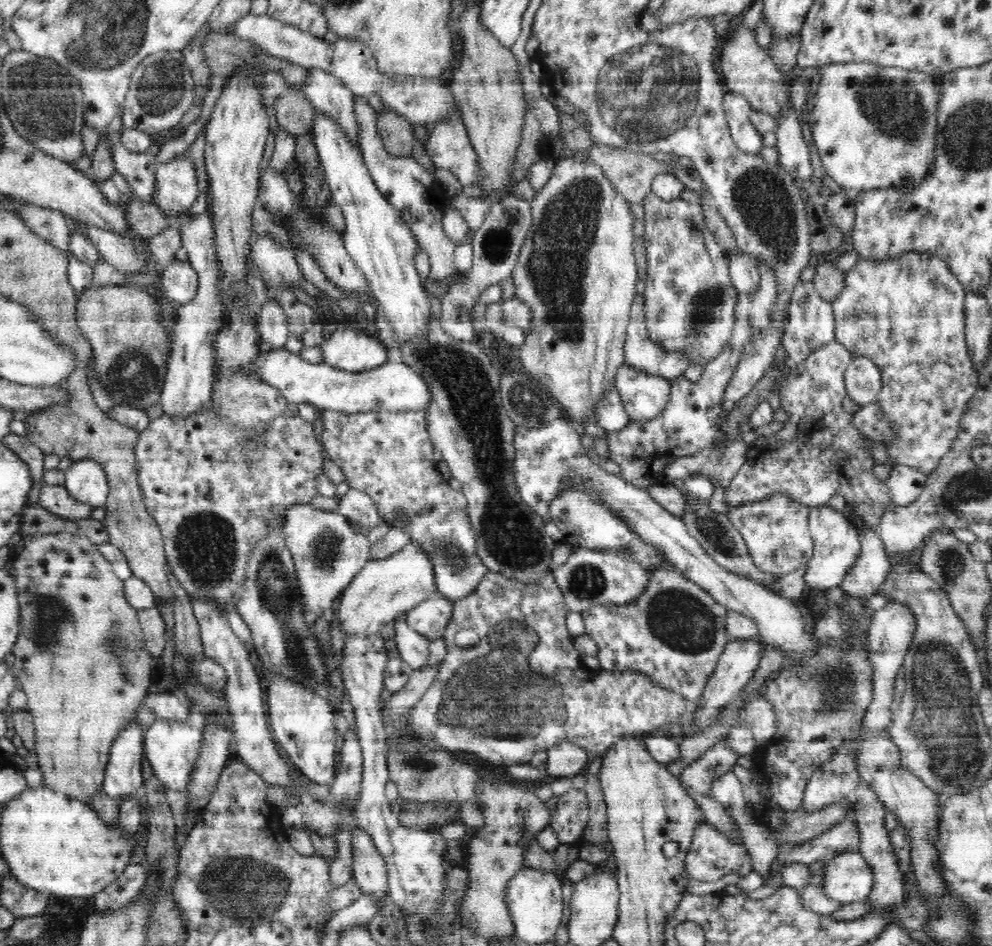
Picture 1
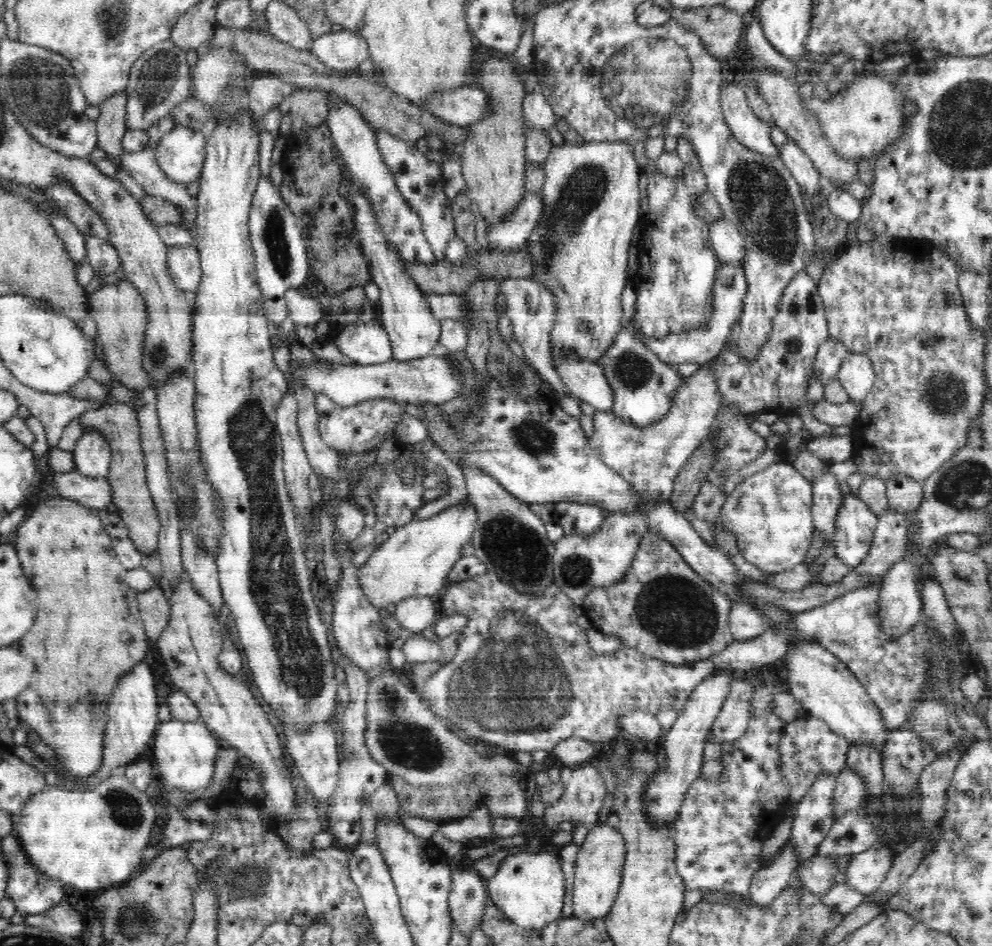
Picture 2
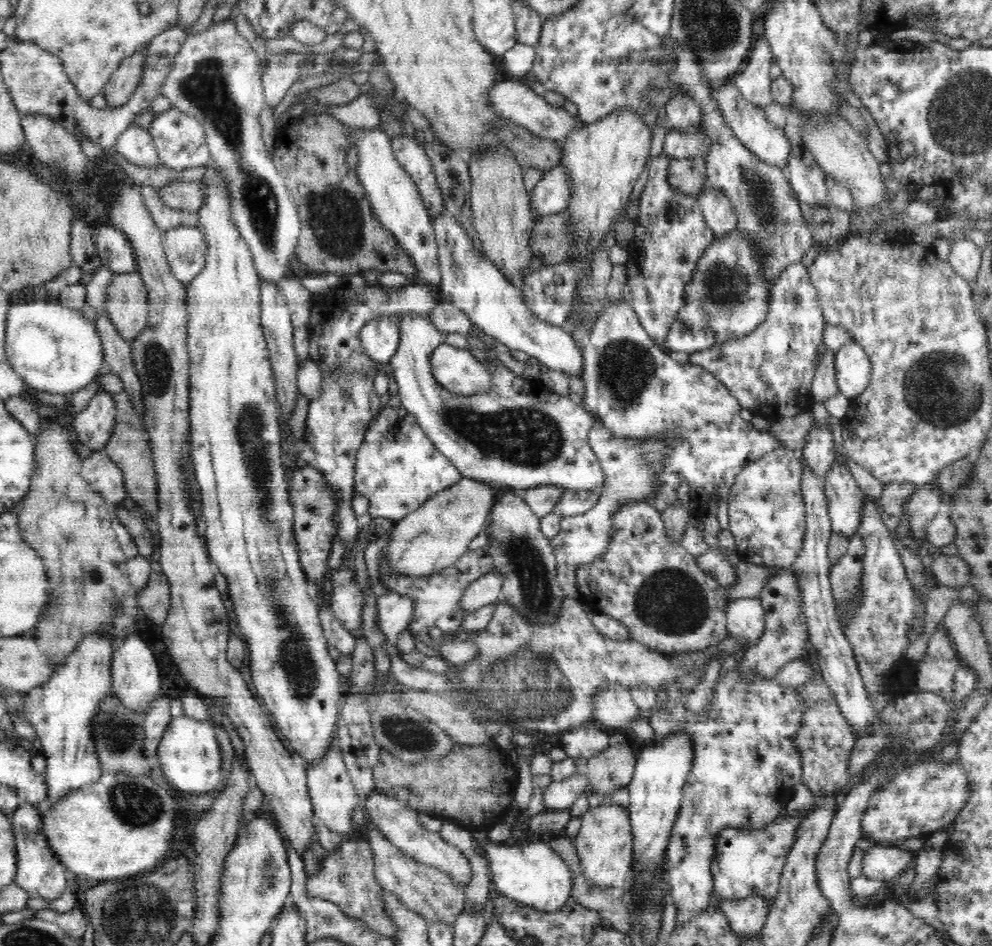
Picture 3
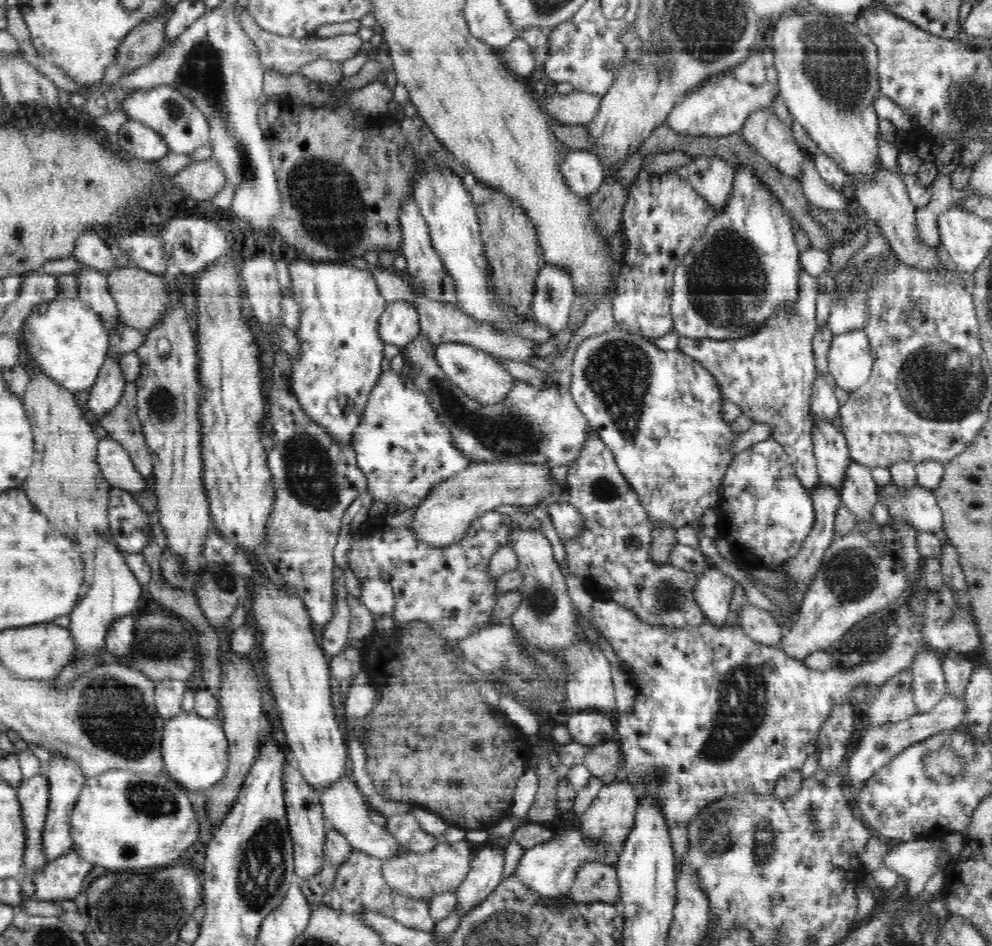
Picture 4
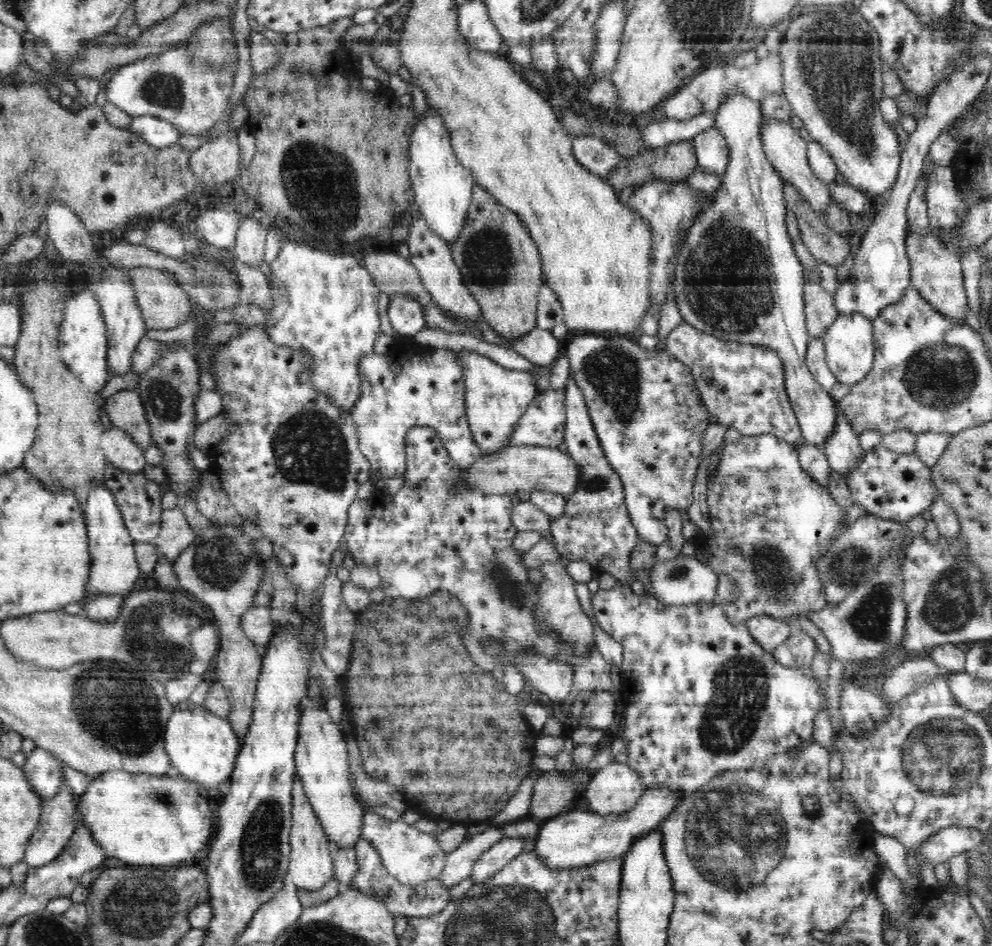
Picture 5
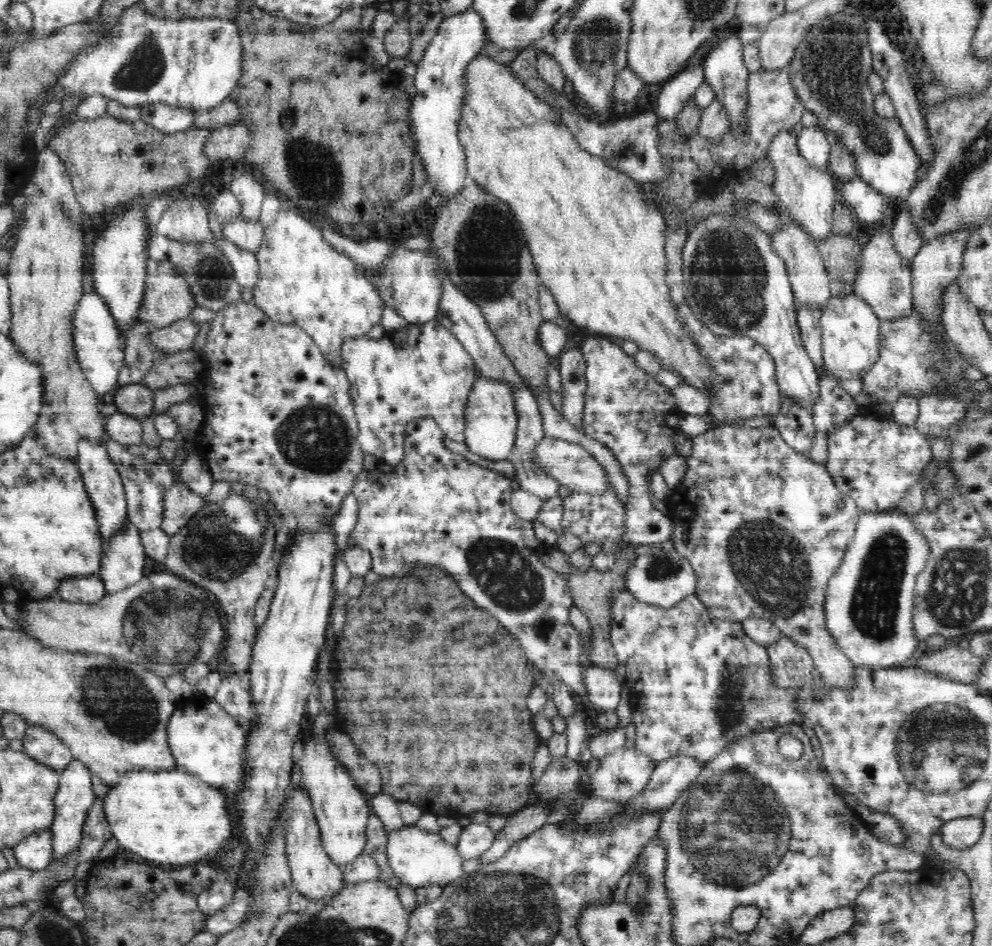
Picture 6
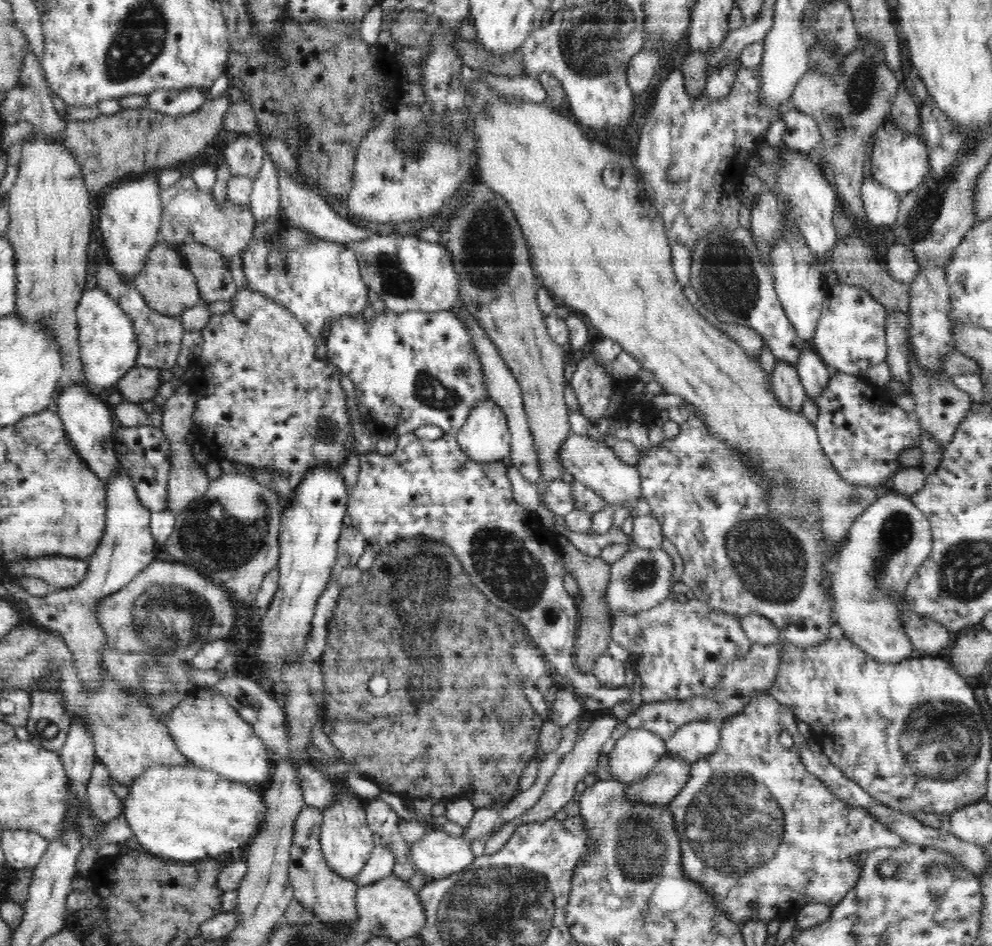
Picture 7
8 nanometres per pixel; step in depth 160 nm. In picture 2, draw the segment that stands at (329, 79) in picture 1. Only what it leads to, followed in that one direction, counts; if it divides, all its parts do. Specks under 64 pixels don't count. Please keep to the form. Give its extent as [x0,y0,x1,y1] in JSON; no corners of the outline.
[326,95,436,265]

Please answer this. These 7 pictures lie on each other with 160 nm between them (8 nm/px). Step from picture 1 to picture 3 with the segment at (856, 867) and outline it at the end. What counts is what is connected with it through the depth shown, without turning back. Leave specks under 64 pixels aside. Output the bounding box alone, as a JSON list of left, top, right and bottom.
[862,844,916,884]

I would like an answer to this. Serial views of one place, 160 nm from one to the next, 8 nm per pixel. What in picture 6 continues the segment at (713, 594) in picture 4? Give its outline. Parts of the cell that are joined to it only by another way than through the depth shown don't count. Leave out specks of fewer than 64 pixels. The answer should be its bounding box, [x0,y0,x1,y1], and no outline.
[625,548,697,608]

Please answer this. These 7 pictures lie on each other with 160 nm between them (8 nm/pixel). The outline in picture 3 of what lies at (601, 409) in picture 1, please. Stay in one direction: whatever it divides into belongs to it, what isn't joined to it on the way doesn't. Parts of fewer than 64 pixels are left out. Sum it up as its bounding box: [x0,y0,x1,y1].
[431,210,584,378]

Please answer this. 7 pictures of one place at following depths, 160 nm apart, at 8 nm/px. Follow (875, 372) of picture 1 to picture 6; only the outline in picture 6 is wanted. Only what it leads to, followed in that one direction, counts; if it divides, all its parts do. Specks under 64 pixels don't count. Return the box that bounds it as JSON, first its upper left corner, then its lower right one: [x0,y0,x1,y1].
[821,293,880,380]

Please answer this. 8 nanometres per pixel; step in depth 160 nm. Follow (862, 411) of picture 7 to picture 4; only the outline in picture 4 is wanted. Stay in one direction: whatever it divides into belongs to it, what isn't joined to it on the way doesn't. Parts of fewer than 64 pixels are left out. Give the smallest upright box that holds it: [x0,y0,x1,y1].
[877,478,943,534]

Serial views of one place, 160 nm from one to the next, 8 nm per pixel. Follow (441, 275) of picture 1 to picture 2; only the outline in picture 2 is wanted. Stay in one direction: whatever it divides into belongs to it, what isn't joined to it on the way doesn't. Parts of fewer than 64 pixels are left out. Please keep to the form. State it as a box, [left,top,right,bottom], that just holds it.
[376,131,457,260]

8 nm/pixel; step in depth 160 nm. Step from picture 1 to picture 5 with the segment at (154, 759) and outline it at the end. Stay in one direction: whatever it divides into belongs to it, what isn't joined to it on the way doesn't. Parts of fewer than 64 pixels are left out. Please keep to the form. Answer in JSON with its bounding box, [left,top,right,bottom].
[165,700,241,806]

